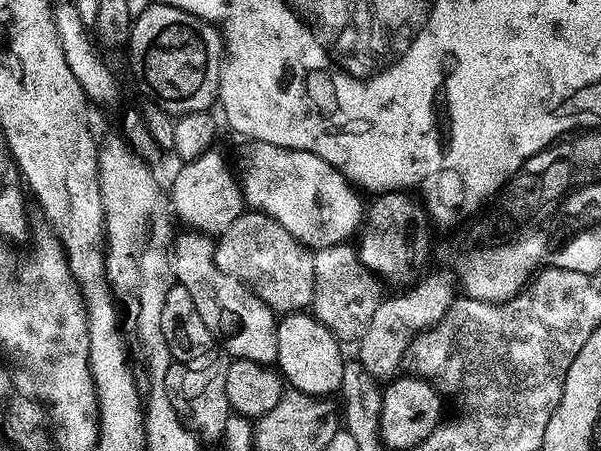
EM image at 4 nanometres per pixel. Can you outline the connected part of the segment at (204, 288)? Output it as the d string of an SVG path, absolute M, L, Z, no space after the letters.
M185 232L189 233L181 233L171 241L171 273L176 284L187 287L199 315L219 338L219 345L230 353L230 358L273 365L277 360L278 314L267 307L267 303L263 303L244 281L217 266L217 247L210 234Z

